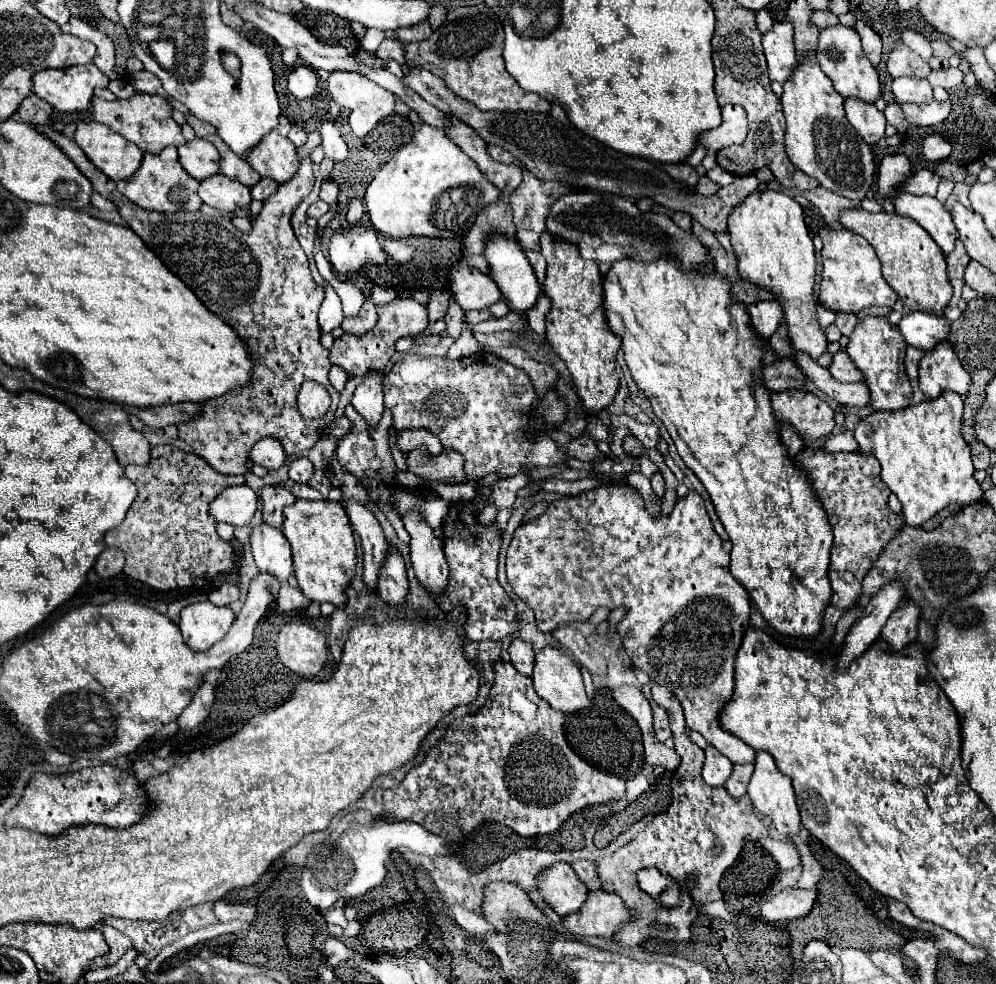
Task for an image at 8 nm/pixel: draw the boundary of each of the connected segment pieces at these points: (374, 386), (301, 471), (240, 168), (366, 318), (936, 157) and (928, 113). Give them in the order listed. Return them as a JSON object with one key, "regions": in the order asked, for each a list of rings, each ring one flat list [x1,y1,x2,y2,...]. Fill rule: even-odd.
{"regions":[[[368,373,364,383,356,387,352,405,364,417,368,425,378,425,384,411,384,391,382,391,382,373]],[[298,457,298,459,294,459,294,461,290,463,288,475,290,475,290,479,296,481,296,483,308,483,308,479,312,477,312,473,314,473,314,465,310,463,308,457]],[[208,135,206,137,210,143,216,145,218,153,220,153,220,171,236,181,240,181,246,187,252,187,260,181,260,175,256,171,252,171,252,167,248,165,246,159,240,159,238,155,234,155,228,145,218,137,218,135]],[[366,297,362,303,362,309,356,317,344,317,340,327,344,329,344,333,362,337,364,333,368,333,378,321,378,313,376,313,376,305,372,303,372,297]],[[938,133,934,135,928,135,924,139,924,147,922,147,922,155,926,161,942,161,950,155,952,151,952,145]],[[948,99,948,101,930,101,926,105,916,105,916,103,904,103,900,105,908,123,912,125,920,125,920,127,934,127,938,123,942,123,950,111,952,111,952,105,954,101]]]}

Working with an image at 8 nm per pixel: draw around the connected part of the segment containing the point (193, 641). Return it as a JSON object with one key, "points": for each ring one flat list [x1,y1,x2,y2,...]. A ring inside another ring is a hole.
{"points":[[210,601,192,603,180,613,180,631,192,651,208,651,222,639,234,621,230,607,216,607]]}

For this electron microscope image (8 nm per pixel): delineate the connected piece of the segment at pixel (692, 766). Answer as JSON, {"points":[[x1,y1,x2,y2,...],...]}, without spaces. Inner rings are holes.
{"points":[[650,681,650,687,652,699,668,711,670,727,676,739,676,751,680,753,682,763,674,775,674,793,668,811,658,813,654,821,646,827,646,831,638,833,628,845,598,861,598,875,602,877,604,891,620,895,628,907,636,909,636,919,624,925,614,935,614,939,622,947,636,947,648,937,662,937,666,941,688,941,688,935,692,935,692,921,698,915,698,907,694,905,689,891,706,891,706,901,722,899,720,879,724,871,738,859,738,853,744,847,744,837,760,839,768,835,764,823,760,821,760,817,756,817,754,805,748,795,736,799,730,797,730,793,724,787,712,789,704,783,704,751,698,745,694,745,684,733,686,723,680,701,676,701,674,693,668,693,664,685,656,685,656,681],[644,867,664,869,674,877,674,881,680,883,681,889,685,889,682,906,664,907,638,887,636,873]]}

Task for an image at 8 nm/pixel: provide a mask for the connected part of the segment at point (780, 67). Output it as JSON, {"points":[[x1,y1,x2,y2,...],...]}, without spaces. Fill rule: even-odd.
{"points":[[790,21,774,23,774,27,762,35,762,47,768,61,770,81,784,83,796,65,792,23]]}

